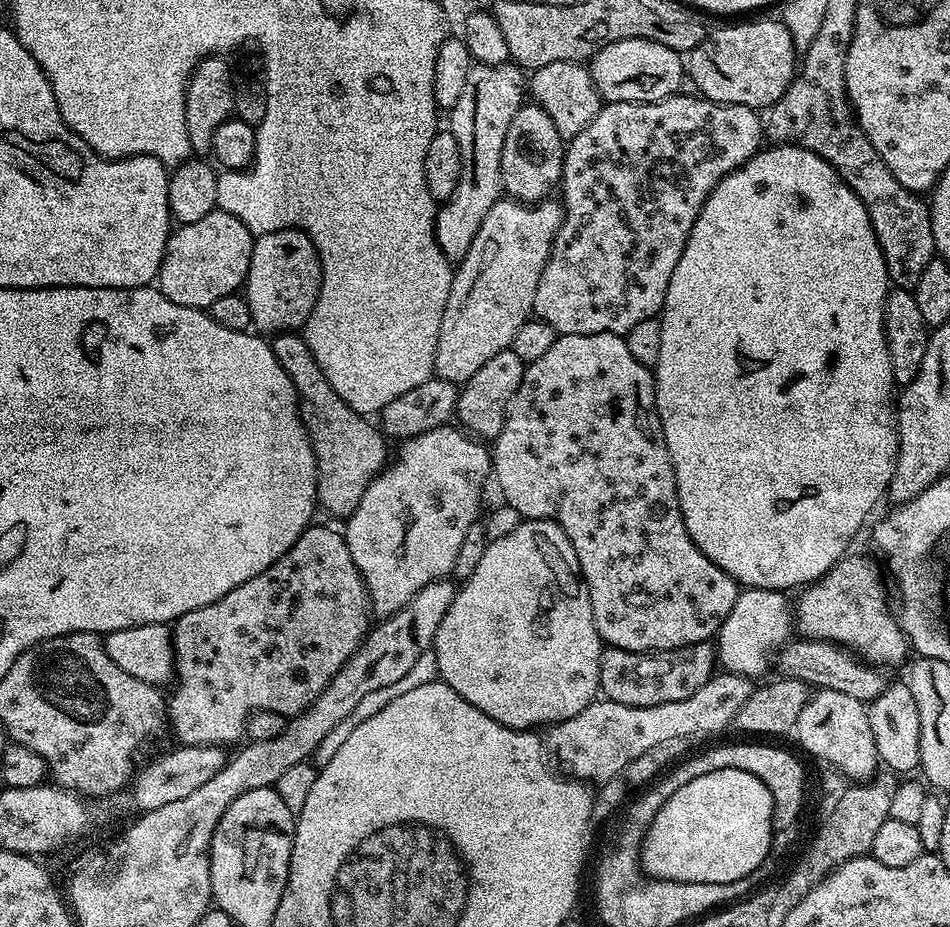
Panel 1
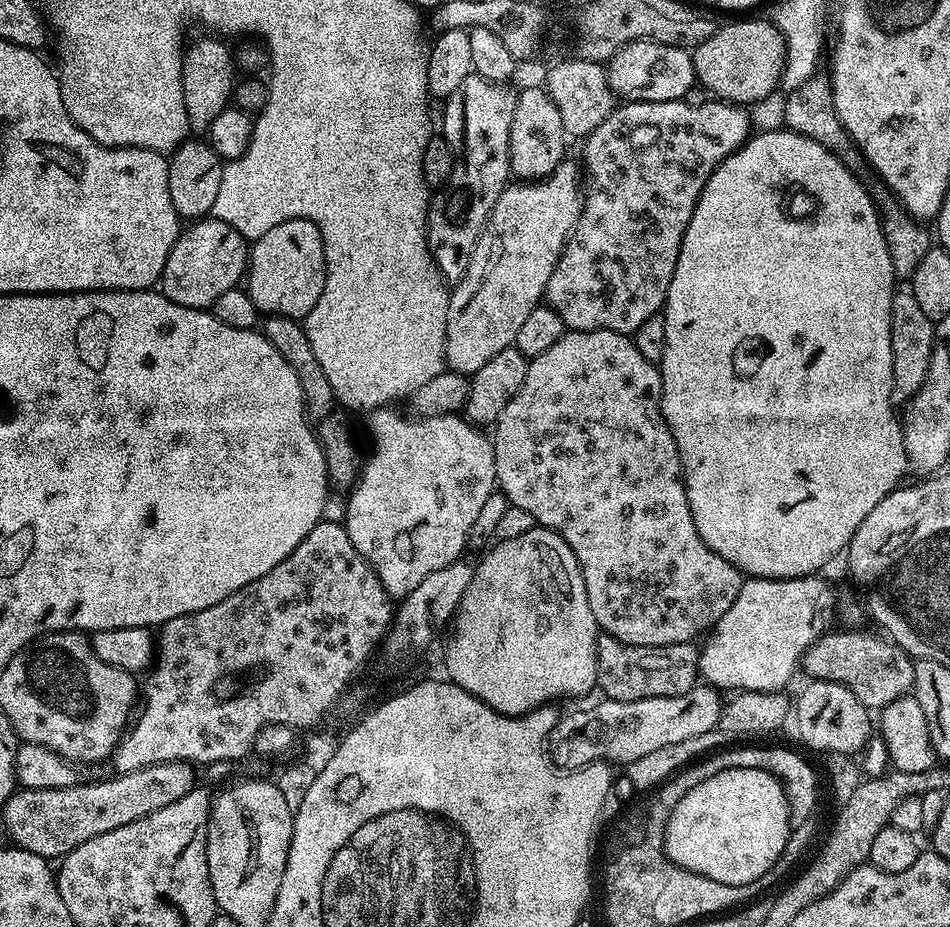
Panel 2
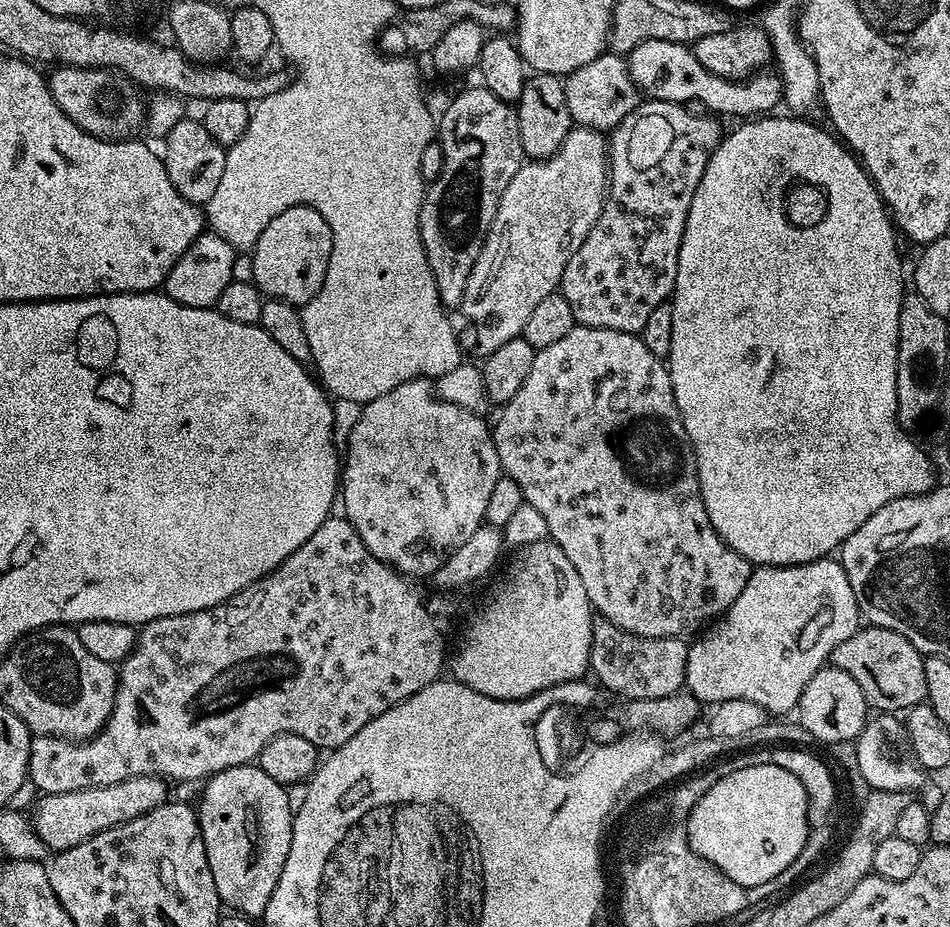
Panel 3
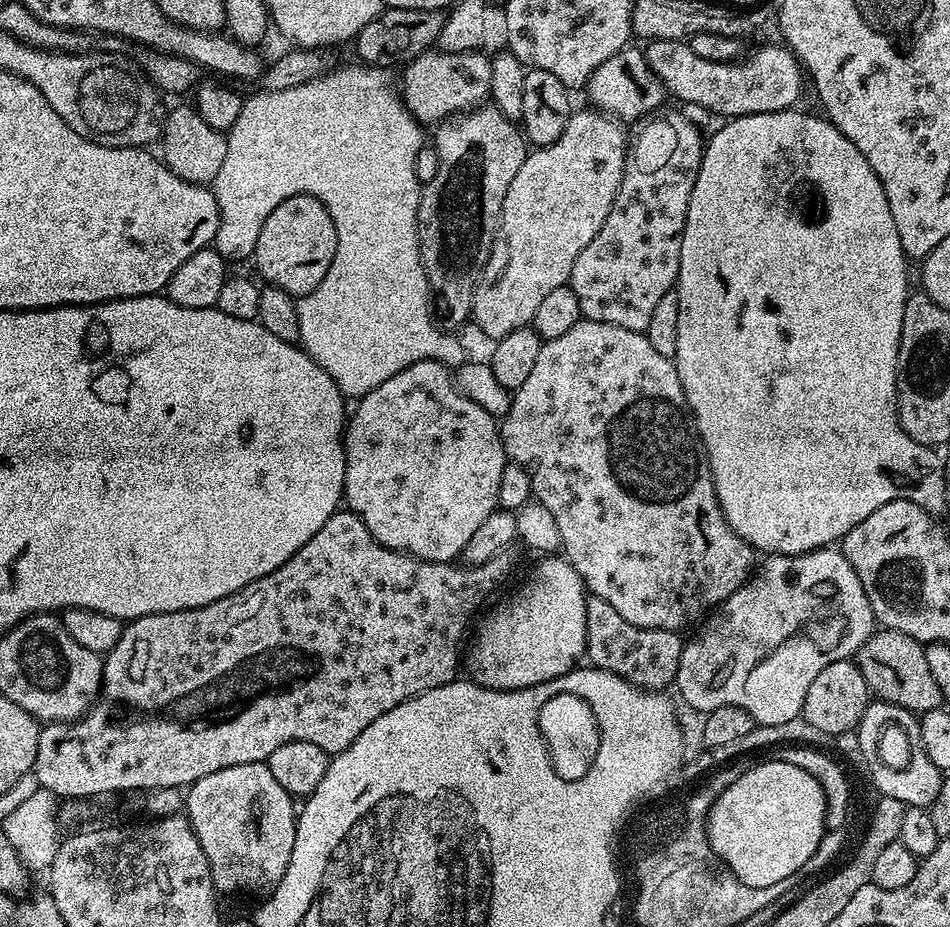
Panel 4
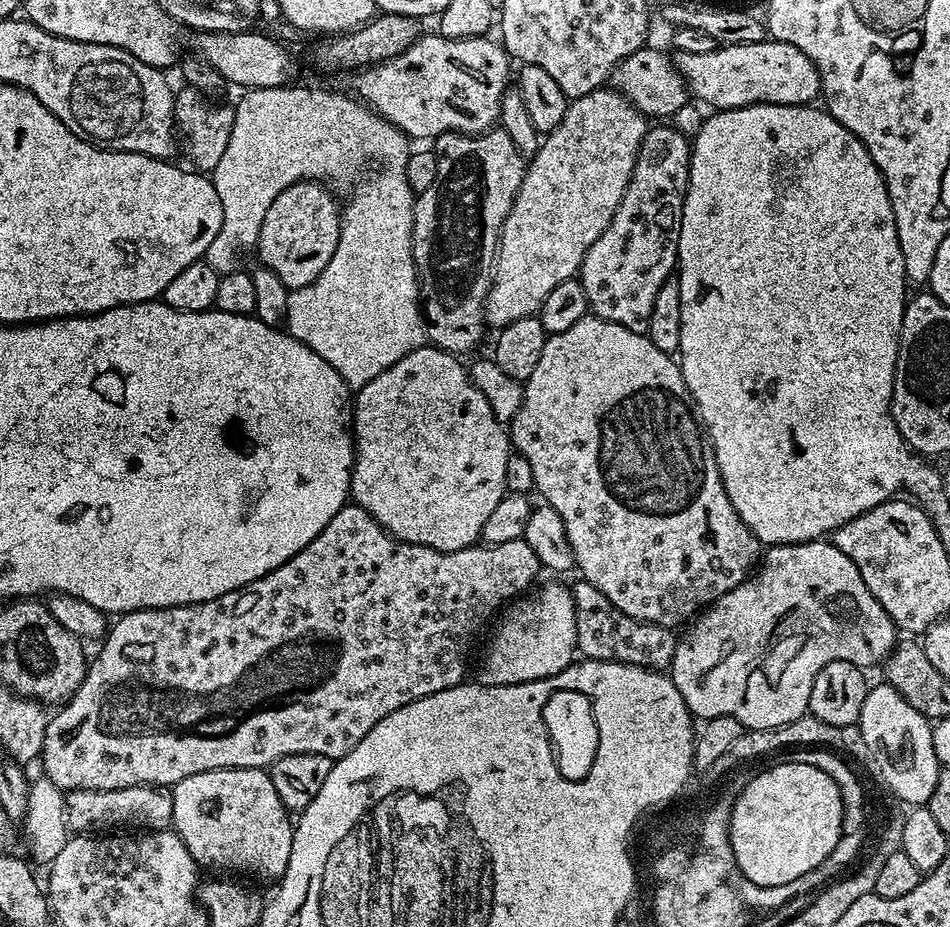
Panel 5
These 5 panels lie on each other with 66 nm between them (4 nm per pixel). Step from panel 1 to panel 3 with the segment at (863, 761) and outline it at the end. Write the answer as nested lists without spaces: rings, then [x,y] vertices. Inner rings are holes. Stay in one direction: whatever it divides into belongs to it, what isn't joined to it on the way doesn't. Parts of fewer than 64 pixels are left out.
[[[831,666],[819,668],[814,678],[806,682],[800,695],[799,712],[798,723],[812,735],[813,741],[821,740],[824,746],[855,741],[870,719],[870,709],[862,694],[862,686],[858,686],[858,682],[854,682],[854,678],[850,678],[850,674],[844,670]]]

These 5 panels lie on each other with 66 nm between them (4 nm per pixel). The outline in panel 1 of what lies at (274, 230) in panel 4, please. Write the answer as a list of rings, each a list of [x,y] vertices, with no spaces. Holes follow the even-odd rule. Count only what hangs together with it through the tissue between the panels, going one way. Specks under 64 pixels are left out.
[[[283,228],[259,233],[252,241],[250,270],[242,289],[243,296],[248,299],[253,325],[264,334],[279,334],[303,329],[304,323],[314,310],[316,299],[320,296],[323,273],[318,250],[312,239],[301,228]]]

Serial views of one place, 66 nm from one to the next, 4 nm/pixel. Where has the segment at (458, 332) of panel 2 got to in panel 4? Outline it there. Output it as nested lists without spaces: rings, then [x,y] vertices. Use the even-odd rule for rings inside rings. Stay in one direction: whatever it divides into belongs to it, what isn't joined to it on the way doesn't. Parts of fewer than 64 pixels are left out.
[[[599,110],[587,111],[573,111],[572,115],[568,117],[562,134],[553,144],[546,144],[529,151],[527,158],[522,162],[522,167],[518,170],[518,174],[514,174],[514,182],[510,182],[510,190],[506,190],[506,198],[502,202],[502,210],[500,211],[500,221],[496,227],[496,237],[492,243],[492,253],[488,256],[486,266],[480,275],[480,281],[476,283],[474,298],[472,299],[471,319],[473,321],[476,320],[477,326],[486,335],[492,336],[491,338],[499,338],[510,334],[514,330],[531,325],[534,313],[538,311],[539,304],[549,296],[550,290],[558,290],[558,286],[567,284],[570,278],[570,270],[574,266],[578,254],[582,254],[582,250],[586,250],[586,246],[590,246],[594,234],[598,234],[598,230],[602,230],[602,222],[606,222],[606,218],[610,214],[612,203],[616,197],[616,191],[624,177],[624,157],[629,137],[626,135],[626,132],[624,136],[625,125],[621,121],[609,116],[607,112]]]

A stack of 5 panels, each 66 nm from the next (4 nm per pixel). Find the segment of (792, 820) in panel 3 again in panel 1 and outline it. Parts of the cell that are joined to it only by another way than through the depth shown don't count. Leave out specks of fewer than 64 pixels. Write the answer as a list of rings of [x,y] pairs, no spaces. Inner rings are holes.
[[[724,767],[712,774],[702,774],[694,782],[671,794],[657,810],[657,816],[642,837],[640,862],[643,873],[654,880],[674,882],[714,882],[729,884],[746,878],[762,867],[773,851],[772,811],[775,804],[765,782],[738,767]]]

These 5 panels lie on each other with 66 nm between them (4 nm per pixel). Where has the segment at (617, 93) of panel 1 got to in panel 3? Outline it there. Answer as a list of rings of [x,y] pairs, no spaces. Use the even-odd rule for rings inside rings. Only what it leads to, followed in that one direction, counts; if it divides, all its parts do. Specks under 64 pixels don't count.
[[[647,40],[627,53],[626,59],[630,78],[645,97],[656,102],[683,105],[692,102],[688,100],[697,100],[701,109],[720,118],[759,118],[771,113],[775,109],[772,107],[776,103],[779,105],[784,95],[783,82],[775,71],[761,70],[745,81],[727,80],[718,74],[710,74],[710,70],[698,62],[695,51],[687,44]]]

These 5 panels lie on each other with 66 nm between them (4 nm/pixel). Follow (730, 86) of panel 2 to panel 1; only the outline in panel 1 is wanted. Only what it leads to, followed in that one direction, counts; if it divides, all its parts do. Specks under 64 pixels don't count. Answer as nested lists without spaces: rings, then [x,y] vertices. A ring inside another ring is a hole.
[[[780,18],[774,20],[752,20],[749,24],[728,24],[725,28],[709,31],[704,41],[698,46],[694,46],[692,51],[686,56],[686,76],[689,81],[696,83],[695,91],[699,93],[703,99],[713,100],[716,104],[737,104],[738,106],[746,106],[757,110],[771,109],[772,105],[777,104],[782,98],[782,94],[786,94],[786,90],[792,84],[792,79],[796,77],[798,71],[798,49],[795,46],[794,38],[791,37],[790,30]]]

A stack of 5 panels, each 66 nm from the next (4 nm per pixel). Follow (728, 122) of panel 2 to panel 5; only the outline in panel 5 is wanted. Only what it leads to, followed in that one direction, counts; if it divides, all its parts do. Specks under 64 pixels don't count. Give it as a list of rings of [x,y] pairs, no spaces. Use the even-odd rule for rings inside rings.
[[[653,127],[641,145],[640,154],[632,171],[630,182],[624,191],[618,210],[610,226],[590,246],[586,258],[580,263],[578,279],[582,290],[586,290],[591,315],[626,326],[626,330],[647,333],[650,313],[654,310],[654,298],[658,290],[670,279],[678,268],[678,238],[682,230],[682,210],[688,189],[688,167],[692,161],[693,145],[680,132],[672,128]]]

